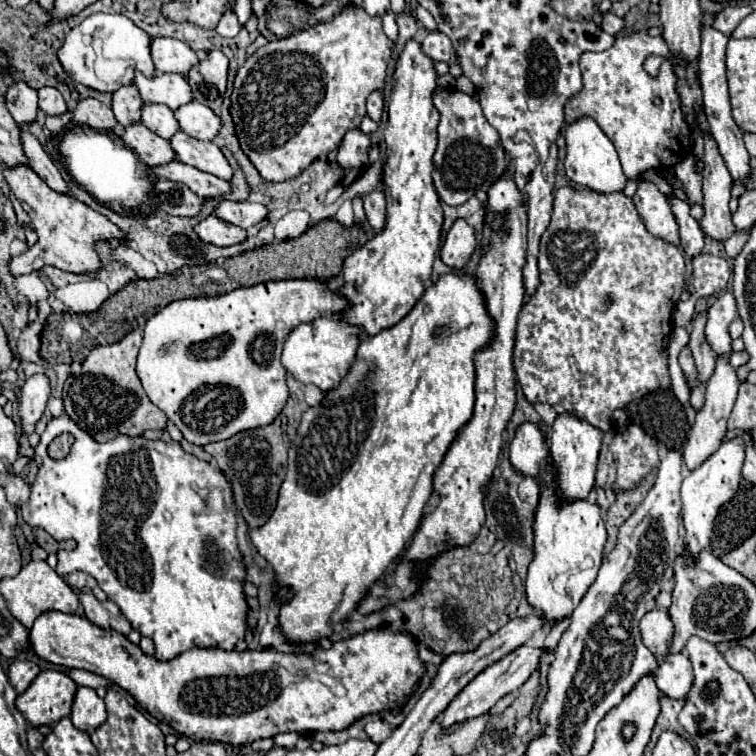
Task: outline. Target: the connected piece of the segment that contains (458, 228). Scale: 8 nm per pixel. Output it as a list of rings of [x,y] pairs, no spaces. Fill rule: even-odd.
[[[457,219],[447,233],[441,249],[441,261],[453,269],[465,267],[477,249],[477,231],[467,225],[465,219]]]

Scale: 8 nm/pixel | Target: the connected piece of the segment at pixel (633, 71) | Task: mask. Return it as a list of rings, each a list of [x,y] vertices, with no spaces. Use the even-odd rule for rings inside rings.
[[[647,31],[617,35],[611,49],[583,53],[579,59],[583,87],[565,105],[567,123],[583,115],[595,119],[601,131],[615,145],[627,177],[639,177],[647,169],[673,167],[691,153],[691,133],[683,121],[683,111],[675,93],[673,67],[669,61],[663,61],[659,75],[649,77],[649,73],[643,69],[649,55],[667,57],[669,49],[663,37],[651,37]],[[655,97],[661,99],[661,107],[655,107]]]

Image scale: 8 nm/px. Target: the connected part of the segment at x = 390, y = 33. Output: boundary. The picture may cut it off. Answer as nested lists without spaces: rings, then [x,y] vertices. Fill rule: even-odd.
[[[389,11],[387,17],[383,19],[383,31],[391,41],[397,41],[397,23],[395,23],[395,13]]]

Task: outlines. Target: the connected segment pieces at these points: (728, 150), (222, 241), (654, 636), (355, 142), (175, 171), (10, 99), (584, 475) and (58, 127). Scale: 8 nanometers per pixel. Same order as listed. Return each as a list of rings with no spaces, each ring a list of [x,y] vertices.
[[[703,27],[701,31],[701,55],[699,55],[699,79],[703,89],[703,109],[709,121],[709,129],[719,145],[719,151],[727,163],[727,169],[731,169],[733,179],[741,179],[749,175],[749,153],[745,149],[741,131],[737,123],[731,117],[731,105],[729,105],[729,93],[727,93],[727,79],[725,79],[725,45],[727,37],[713,27]]]
[[[215,215],[205,217],[193,229],[195,229],[195,233],[199,235],[201,241],[213,243],[213,245],[219,245],[219,247],[235,245],[235,243],[239,243],[239,241],[243,241],[247,237],[245,229],[239,229],[239,227],[235,227],[231,223],[225,223],[221,219],[217,219]]]
[[[653,609],[647,611],[639,621],[639,631],[645,647],[659,659],[667,655],[667,649],[671,647],[671,619],[665,609]]]
[[[353,129],[347,131],[343,137],[343,143],[337,151],[335,163],[343,169],[361,169],[363,165],[369,163],[369,149],[371,149],[371,141],[369,135],[365,135],[361,129]]]
[[[177,159],[163,165],[155,165],[151,171],[155,173],[155,177],[163,177],[163,179],[187,185],[199,197],[221,197],[223,193],[229,193],[229,183],[225,179],[199,171],[191,165],[183,165]]]
[[[19,81],[19,83],[15,83],[7,89],[5,103],[7,103],[11,117],[19,125],[29,125],[29,123],[35,121],[35,115],[37,115],[37,109],[39,109],[37,89],[29,87],[25,81]]]
[[[559,413],[553,427],[551,427],[551,457],[557,475],[557,487],[565,501],[585,499],[595,483],[597,471],[597,457],[601,449],[603,431],[587,423],[585,419],[577,417],[575,413]]]
[[[67,109],[65,113],[61,113],[61,115],[53,115],[53,117],[47,117],[47,121],[45,121],[45,127],[53,133],[53,135],[57,135],[59,131],[63,131],[67,125],[69,125],[69,121],[71,121],[71,111]]]

